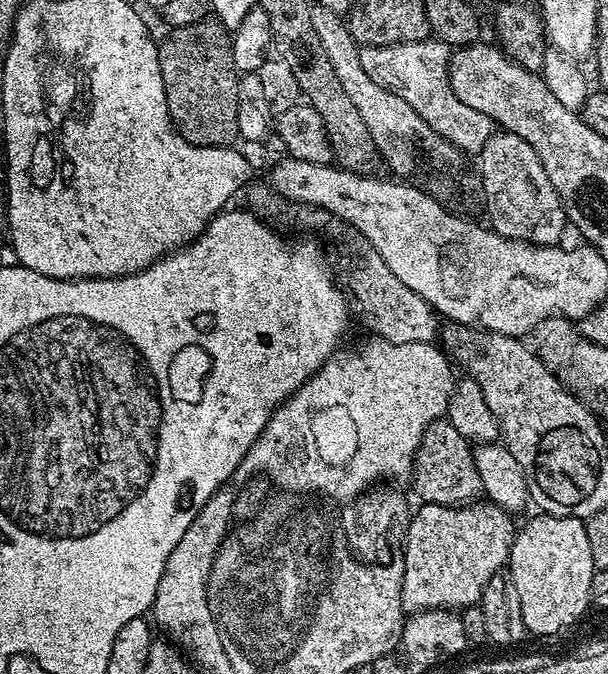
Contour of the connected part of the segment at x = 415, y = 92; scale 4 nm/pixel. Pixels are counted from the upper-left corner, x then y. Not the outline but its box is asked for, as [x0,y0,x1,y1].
[360,38,494,154]

